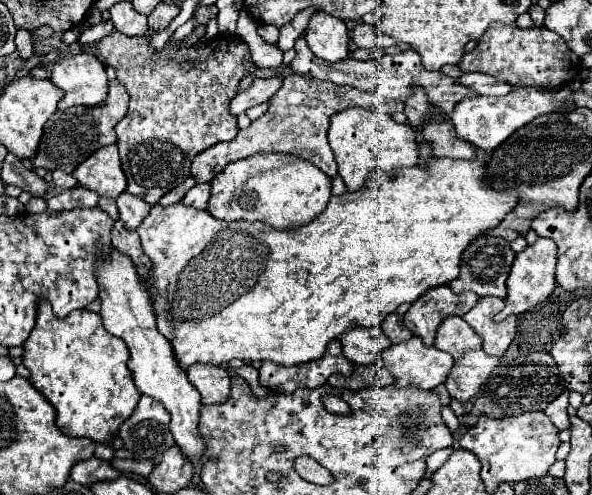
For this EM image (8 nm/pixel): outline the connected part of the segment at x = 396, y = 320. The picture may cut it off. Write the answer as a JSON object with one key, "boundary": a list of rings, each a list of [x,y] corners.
{"boundary":[[[401,304],[401,306],[399,306],[389,318],[385,318],[385,322],[381,324],[381,328],[383,328],[385,334],[391,338],[393,344],[399,344],[399,342],[409,340],[409,338],[413,336],[411,330],[407,330],[405,324],[403,324],[403,316],[405,316],[407,310],[409,310],[409,304]]]}

